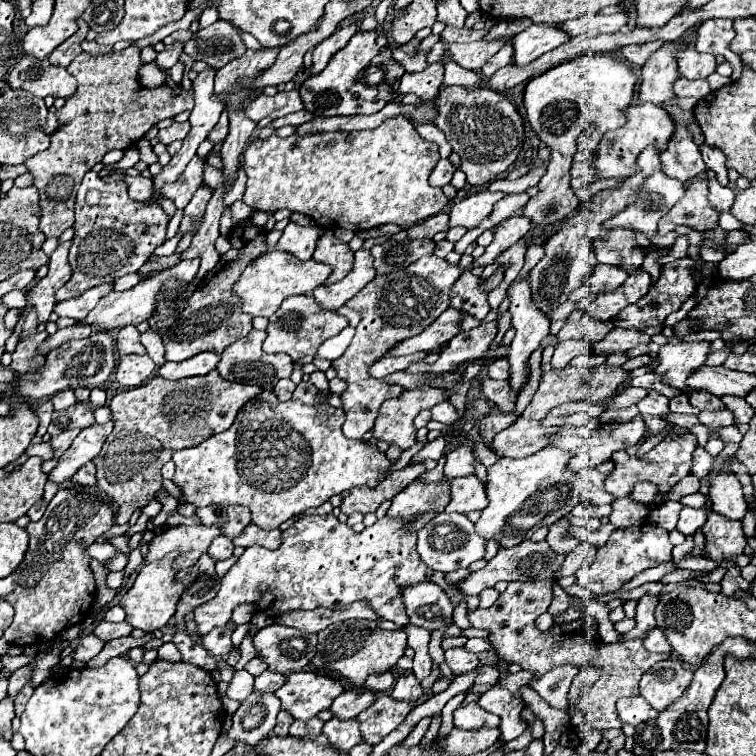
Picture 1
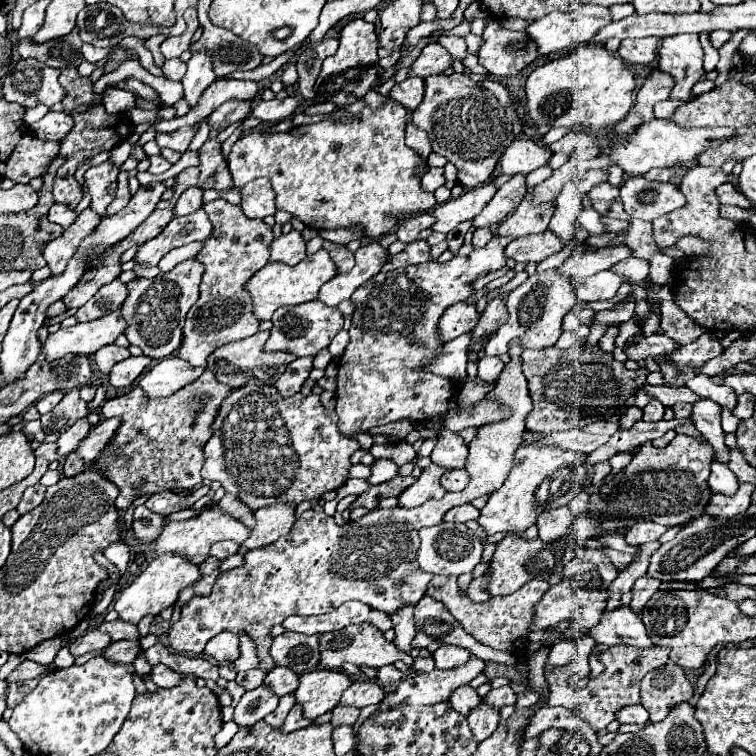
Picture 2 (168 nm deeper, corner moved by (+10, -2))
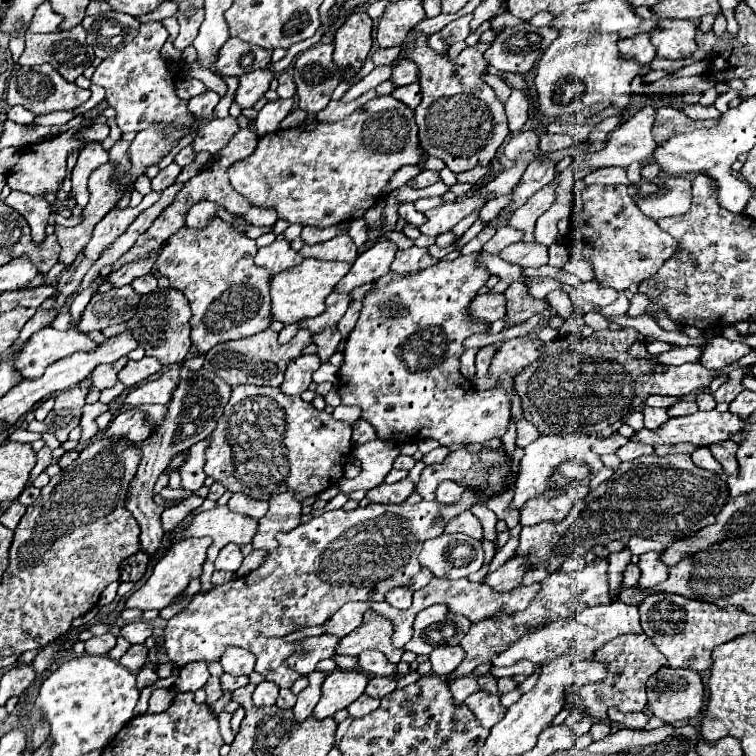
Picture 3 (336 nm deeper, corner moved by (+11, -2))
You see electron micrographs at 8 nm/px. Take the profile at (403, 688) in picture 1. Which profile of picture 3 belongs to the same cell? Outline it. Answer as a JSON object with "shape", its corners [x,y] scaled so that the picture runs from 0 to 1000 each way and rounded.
{"shape":[[[481,860],[474,868],[474,881],[487,894],[524,894],[524,881],[516,878],[503,860]]]}

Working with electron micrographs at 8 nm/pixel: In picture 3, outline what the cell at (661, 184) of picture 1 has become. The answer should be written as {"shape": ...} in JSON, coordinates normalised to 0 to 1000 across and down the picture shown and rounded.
{"shape":[[[876,233],[870,241],[847,238],[831,246],[841,272],[862,291],[905,283],[913,272],[915,238],[902,233]]]}

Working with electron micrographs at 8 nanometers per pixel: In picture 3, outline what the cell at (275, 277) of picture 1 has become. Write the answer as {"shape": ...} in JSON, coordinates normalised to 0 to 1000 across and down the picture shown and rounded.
{"shape":[[[402,341],[402,347],[376,362],[365,362],[360,368],[360,418],[373,429],[397,426],[402,421],[415,421],[431,410],[429,397],[439,389],[450,368],[455,368],[463,357],[460,347],[429,347],[418,341]]]}

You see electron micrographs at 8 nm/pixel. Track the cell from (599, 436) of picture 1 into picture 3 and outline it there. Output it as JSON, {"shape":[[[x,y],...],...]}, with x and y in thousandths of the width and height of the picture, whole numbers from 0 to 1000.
{"shape":[[[921,545],[902,553],[886,553],[873,569],[847,569],[833,582],[849,585],[849,587],[899,587],[913,585],[921,593],[950,587],[966,582],[971,574],[976,574],[984,566],[984,556],[974,553],[968,545]]]}

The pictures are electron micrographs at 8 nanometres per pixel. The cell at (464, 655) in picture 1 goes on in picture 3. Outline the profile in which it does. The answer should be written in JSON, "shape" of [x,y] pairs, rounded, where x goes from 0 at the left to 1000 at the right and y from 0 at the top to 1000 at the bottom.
{"shape":[[[579,854],[571,865],[569,865],[569,878],[571,878],[571,892],[577,894],[595,894],[606,878],[614,870],[614,860],[611,854]]]}

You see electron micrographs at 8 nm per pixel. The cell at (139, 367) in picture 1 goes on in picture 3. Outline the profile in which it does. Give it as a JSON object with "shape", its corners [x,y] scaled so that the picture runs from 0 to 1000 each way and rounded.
{"shape":[[[188,474],[185,479],[169,479],[164,489],[159,489],[156,503],[167,511],[167,513],[177,513],[180,508],[185,508],[188,503],[193,503],[196,497],[206,495],[214,489],[214,481],[206,474]]]}

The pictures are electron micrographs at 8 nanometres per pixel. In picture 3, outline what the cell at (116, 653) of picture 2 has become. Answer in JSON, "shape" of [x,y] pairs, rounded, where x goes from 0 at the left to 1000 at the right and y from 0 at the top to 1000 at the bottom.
{"shape":[[[177,852],[161,870],[159,876],[172,886],[172,889],[183,889],[188,886],[190,876],[193,876],[193,865],[196,865],[196,857],[190,852]]]}

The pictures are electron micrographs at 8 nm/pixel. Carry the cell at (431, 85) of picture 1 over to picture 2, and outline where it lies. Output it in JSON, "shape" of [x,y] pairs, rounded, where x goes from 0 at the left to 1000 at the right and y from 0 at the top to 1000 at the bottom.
{"shape":[[[544,101],[544,103],[522,111],[522,114],[517,116],[515,127],[517,127],[522,135],[533,138],[536,143],[549,146],[549,143],[557,138],[557,132],[560,132],[560,122],[562,122],[562,106],[554,103],[554,101]]]}

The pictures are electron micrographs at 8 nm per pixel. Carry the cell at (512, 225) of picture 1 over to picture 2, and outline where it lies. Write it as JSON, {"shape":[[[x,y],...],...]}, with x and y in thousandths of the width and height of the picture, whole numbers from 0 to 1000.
{"shape":[[[657,310],[647,317],[644,325],[626,331],[618,341],[599,339],[599,344],[589,349],[570,344],[562,349],[549,349],[549,352],[538,352],[530,357],[520,357],[520,360],[501,360],[467,386],[464,399],[470,405],[470,413],[464,418],[467,429],[462,434],[464,450],[456,460],[456,468],[448,474],[448,495],[446,495],[443,545],[448,548],[446,566],[454,577],[467,579],[470,574],[485,571],[493,563],[504,563],[504,561],[515,561],[520,556],[536,556],[536,553],[549,556],[549,558],[583,553],[591,569],[610,571],[618,563],[631,566],[631,563],[639,563],[642,558],[655,558],[657,553],[668,553],[668,548],[673,548],[673,542],[663,542],[663,537],[642,526],[631,537],[620,542],[610,542],[604,537],[604,519],[607,519],[604,505],[599,508],[591,500],[583,500],[567,492],[554,492],[552,487],[560,484],[565,476],[570,476],[583,463],[583,452],[578,452],[578,426],[583,415],[597,402],[604,402],[623,389],[626,370],[668,352],[671,341],[665,341],[665,331],[676,317],[679,315],[673,312]]]}

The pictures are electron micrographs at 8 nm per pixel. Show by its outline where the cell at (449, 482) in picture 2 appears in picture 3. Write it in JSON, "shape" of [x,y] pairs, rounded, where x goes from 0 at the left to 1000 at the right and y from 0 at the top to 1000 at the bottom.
{"shape":[[[590,635],[577,648],[577,664],[582,664],[582,667],[606,667],[611,651],[614,651],[611,643],[603,643],[603,638]]]}

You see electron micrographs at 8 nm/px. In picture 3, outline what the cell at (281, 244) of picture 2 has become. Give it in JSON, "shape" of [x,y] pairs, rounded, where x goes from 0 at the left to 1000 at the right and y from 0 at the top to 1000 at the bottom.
{"shape":[[[365,315],[357,325],[344,328],[339,336],[339,352],[357,357],[360,362],[370,362],[381,354],[389,354],[402,341],[384,328],[384,320],[376,315]]]}

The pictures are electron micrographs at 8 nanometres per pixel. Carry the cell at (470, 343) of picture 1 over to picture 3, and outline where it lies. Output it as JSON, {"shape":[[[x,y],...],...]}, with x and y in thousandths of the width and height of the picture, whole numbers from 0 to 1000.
{"shape":[[[677,373],[675,381],[667,386],[667,392],[672,392],[672,415],[667,421],[672,431],[690,429],[690,426],[696,426],[698,421],[704,421],[706,415],[712,415],[722,407],[720,397],[709,399],[698,392],[693,373]]]}

